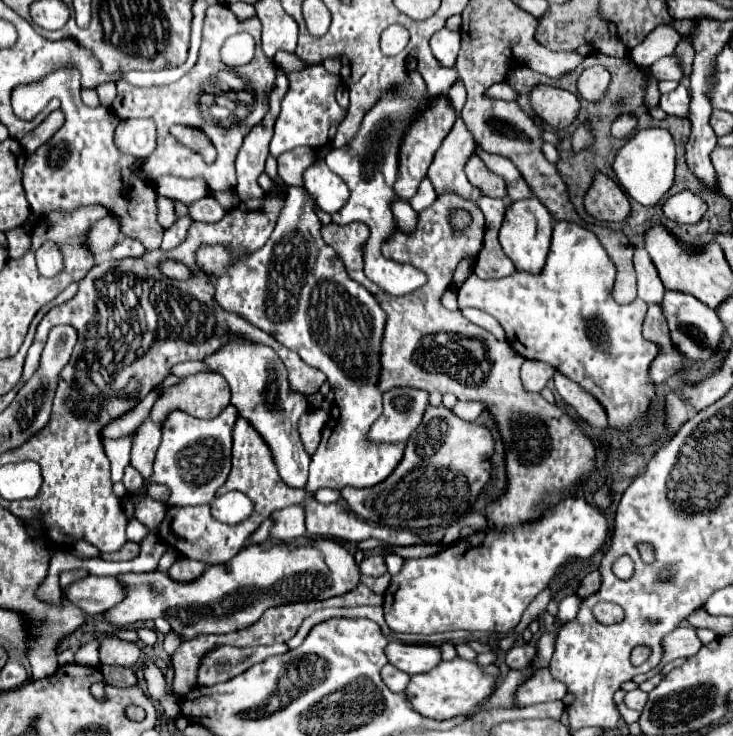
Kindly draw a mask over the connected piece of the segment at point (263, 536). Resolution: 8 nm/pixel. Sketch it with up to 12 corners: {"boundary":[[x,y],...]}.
{"boundary":[[266,519],[250,537],[254,543],[262,543],[270,537],[272,519]]}

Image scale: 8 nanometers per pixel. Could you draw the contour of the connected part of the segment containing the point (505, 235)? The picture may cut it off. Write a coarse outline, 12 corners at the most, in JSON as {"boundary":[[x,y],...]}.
{"boundary":[[536,197],[508,207],[500,245],[518,271],[540,273],[552,215]]}

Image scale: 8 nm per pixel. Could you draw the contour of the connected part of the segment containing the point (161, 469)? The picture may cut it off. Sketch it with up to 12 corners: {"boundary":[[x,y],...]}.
{"boundary":[[228,405],[214,419],[180,409],[162,423],[146,485],[168,507],[210,503],[230,473]]}

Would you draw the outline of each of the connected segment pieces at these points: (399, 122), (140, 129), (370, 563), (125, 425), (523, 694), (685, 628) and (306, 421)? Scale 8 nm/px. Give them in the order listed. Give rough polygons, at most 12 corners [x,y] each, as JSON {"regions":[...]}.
{"regions":[[[422,75],[382,93],[326,165],[350,187],[336,225],[396,231],[400,141],[430,107]],[[126,119],[116,145],[134,155],[156,149],[152,119]],[[380,553],[364,557],[360,571],[370,577],[386,573]],[[148,393],[132,411],[102,431],[106,439],[128,437],[150,415],[160,393]],[[536,669],[520,689],[516,705],[528,707],[558,701],[566,685]],[[680,625],[664,637],[664,657],[654,671],[636,675],[642,683],[658,673],[664,663],[678,657],[692,657],[702,643],[696,629]],[[310,409],[300,419],[300,435],[308,453],[320,443],[326,411]]]}

